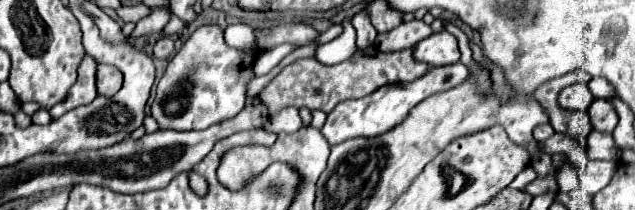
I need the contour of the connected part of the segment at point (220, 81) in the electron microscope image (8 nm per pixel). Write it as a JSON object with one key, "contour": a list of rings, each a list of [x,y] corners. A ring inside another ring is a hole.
{"contour":[[[202,25],[182,49],[170,59],[164,77],[158,83],[152,103],[152,117],[160,129],[206,129],[214,123],[234,117],[248,101],[248,83],[254,79],[254,57],[250,51],[240,51],[224,41],[220,25]]]}

